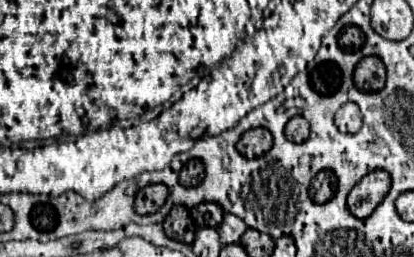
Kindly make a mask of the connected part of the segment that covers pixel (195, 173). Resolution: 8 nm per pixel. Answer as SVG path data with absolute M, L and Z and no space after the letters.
M198 159L188 161L188 165L184 165L184 169L180 171L180 183L184 187L196 187L198 183L202 183L204 179L204 167Z

